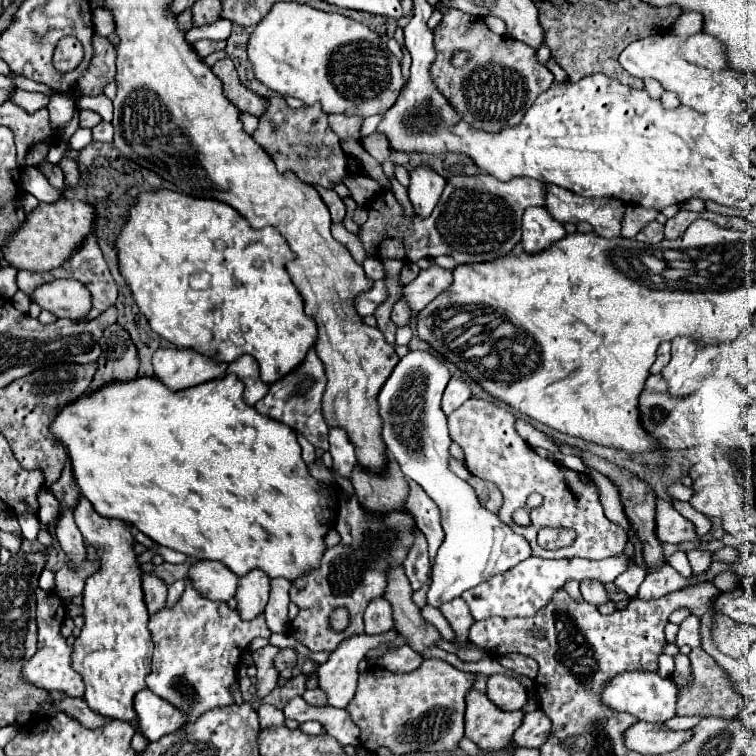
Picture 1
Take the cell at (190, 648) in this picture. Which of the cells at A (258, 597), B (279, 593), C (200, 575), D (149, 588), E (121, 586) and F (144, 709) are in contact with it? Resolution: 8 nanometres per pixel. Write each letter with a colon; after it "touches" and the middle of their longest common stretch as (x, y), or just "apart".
A: touches (245, 619)
B: touches (266, 624)
C: touches (202, 594)
D: touches (157, 611)
E: touches (152, 651)
F: touches (169, 702)

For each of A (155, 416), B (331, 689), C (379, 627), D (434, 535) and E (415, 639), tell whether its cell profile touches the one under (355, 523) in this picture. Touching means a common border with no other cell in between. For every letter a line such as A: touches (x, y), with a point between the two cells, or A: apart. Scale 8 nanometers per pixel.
A: touches (313, 569)
B: touches (345, 639)
C: touches (364, 612)
D: touches (411, 515)
E: touches (386, 575)

